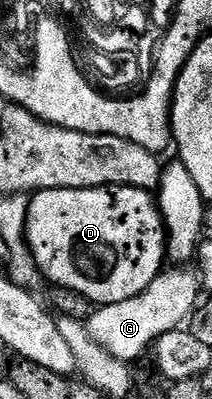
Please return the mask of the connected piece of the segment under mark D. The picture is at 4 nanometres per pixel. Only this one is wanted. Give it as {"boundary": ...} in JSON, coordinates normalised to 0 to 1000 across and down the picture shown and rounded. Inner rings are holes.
{"boundary":[[[198,471],[137,501],[118,599],[236,714],[392,737],[458,767],[637,747],[759,689],[788,652],[759,526],[708,484],[651,471]]]}

